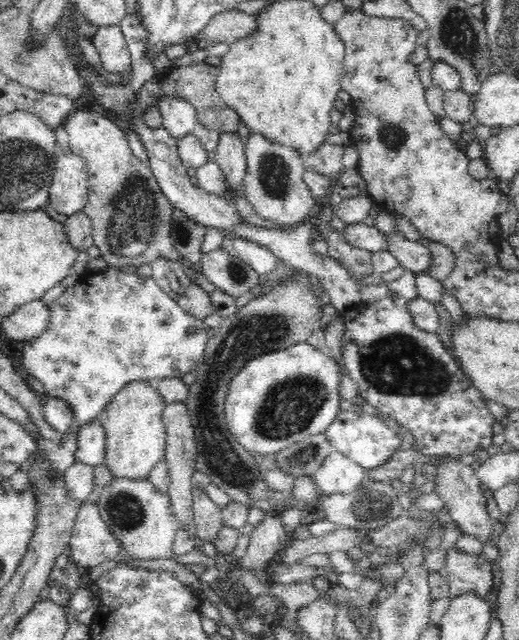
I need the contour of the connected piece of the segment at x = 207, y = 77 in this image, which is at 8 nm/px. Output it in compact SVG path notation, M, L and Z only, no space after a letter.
M206 62L192 64L192 66L174 66L173 69L163 74L160 94L161 97L168 95L178 96L192 102L192 105L196 108L198 121L202 121L208 129L219 133L236 134L238 128L240 128L240 117L222 102L222 98L216 90L218 74L220 74L220 67L212 66Z

